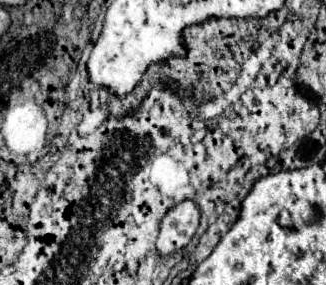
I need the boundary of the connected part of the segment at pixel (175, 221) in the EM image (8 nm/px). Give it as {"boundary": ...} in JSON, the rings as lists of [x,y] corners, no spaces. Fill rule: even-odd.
{"boundary":[[[185,199],[169,207],[159,225],[159,237],[157,237],[159,253],[169,255],[185,247],[195,235],[197,225],[199,225],[199,207],[193,199]]]}

